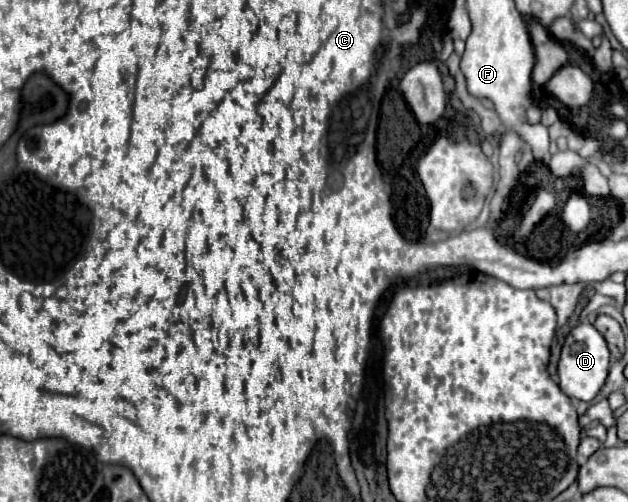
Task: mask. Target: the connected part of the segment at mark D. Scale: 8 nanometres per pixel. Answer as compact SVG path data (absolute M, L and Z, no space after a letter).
M579 323L577 327L571 329L563 343L559 359L559 387L565 395L581 399L581 401L591 401L599 389L603 387L607 373L609 373L609 347L603 341L603 335L591 325L591 323Z

